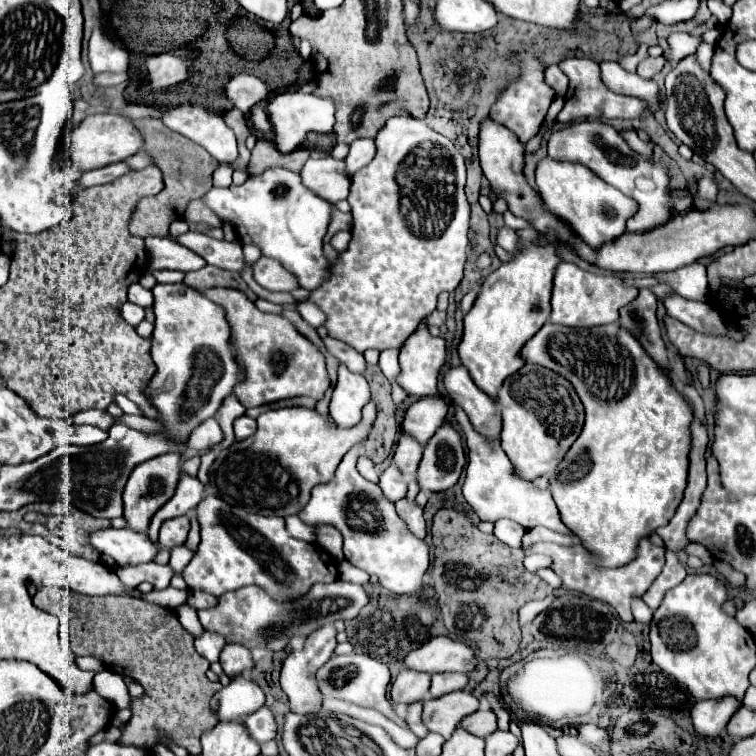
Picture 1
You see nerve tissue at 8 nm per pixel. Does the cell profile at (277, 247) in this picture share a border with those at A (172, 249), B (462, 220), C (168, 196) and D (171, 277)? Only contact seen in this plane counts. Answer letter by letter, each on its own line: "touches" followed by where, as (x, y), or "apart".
A: apart
B: touches (323, 279)
C: touches (206, 192)
D: apart

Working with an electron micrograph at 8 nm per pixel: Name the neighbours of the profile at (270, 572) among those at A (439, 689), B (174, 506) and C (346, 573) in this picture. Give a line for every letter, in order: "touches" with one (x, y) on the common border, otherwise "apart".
A: apart
B: touches (198, 502)
C: touches (337, 570)

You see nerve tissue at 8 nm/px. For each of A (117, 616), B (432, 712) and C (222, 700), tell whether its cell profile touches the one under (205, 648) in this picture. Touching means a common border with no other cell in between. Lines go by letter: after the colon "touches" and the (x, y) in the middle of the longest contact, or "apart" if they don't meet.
A: touches (199, 653)
B: apart
C: apart

